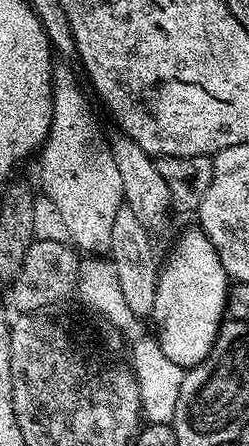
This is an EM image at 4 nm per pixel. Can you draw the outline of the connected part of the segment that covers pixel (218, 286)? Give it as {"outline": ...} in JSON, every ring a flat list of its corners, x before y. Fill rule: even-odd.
{"outline":[[199,227,188,229,159,266,158,295,150,321,156,324,154,336,162,347,162,355,178,363,186,371,202,363,226,320,230,278,222,267,218,251]]}

